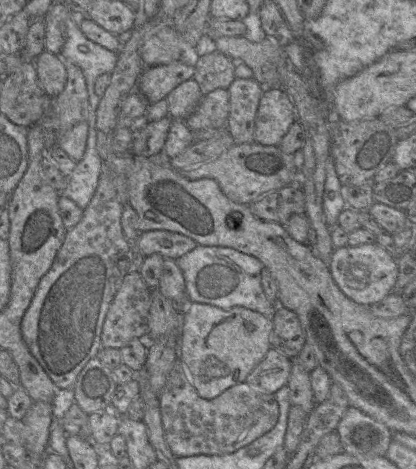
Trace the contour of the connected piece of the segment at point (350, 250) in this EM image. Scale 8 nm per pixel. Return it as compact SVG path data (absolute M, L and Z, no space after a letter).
M377 243L347 245L335 249L328 264L340 290L354 302L369 307L394 291L398 276L397 258Z

